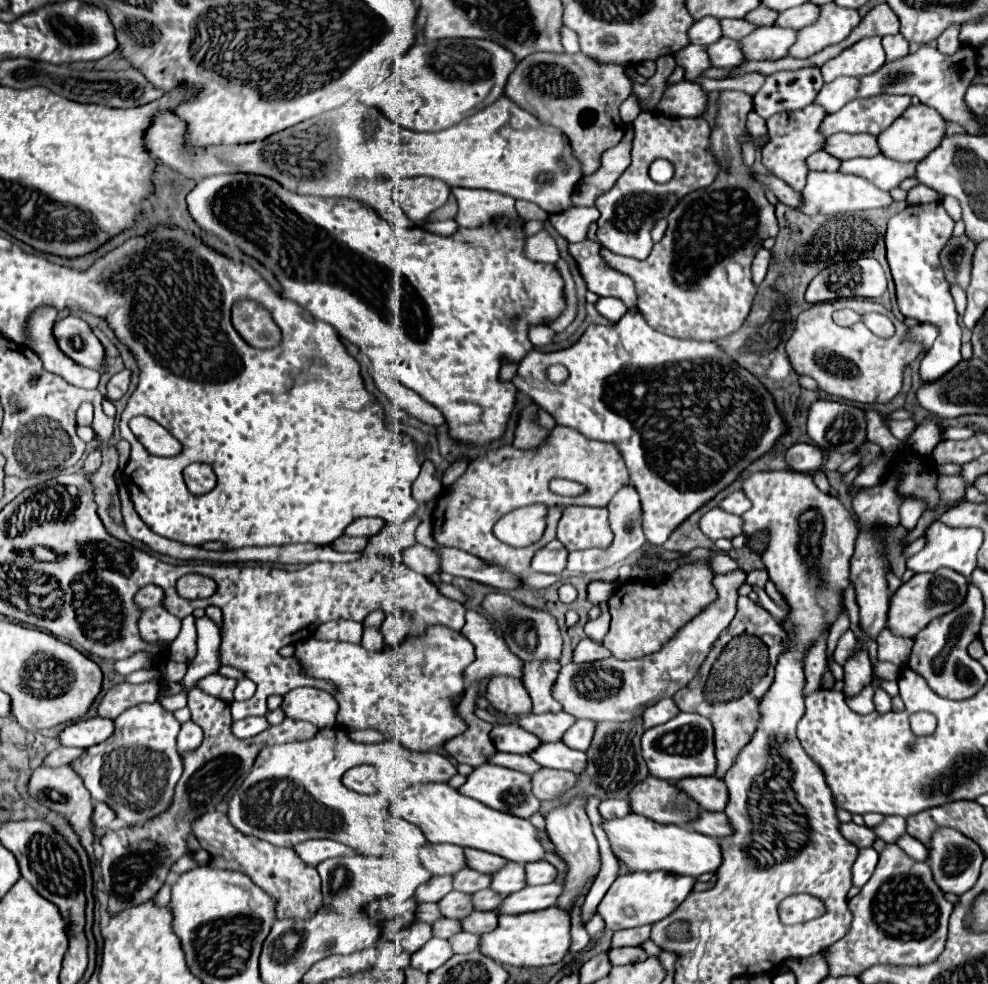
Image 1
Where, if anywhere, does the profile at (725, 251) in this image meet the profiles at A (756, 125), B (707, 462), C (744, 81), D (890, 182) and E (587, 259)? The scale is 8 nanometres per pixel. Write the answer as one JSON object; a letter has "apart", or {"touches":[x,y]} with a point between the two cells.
{"A":{"touches":[746,119]},"B":{"touches":[670,335]},"C":{"touches":[737,90]},"D":"apart","E":{"touches":[622,273]}}

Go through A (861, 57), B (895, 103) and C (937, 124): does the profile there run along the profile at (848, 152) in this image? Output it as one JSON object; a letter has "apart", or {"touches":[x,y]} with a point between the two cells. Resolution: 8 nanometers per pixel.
{"A":"apart","B":{"touches":[853,133]},"C":{"touches":[878,145]}}

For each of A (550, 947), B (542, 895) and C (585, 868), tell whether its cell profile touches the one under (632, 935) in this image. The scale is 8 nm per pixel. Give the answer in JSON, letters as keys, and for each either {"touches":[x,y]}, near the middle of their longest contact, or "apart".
{"A":"apart","B":"apart","C":"apart"}

